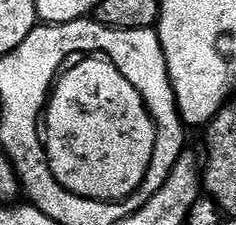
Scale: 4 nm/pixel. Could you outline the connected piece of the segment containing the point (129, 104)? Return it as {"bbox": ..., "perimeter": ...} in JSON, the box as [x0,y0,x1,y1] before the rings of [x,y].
{"bbox":[42,58,156,200],"perimeter":[[[80,58],[57,79],[49,95],[42,116],[42,139],[50,170],[66,190],[91,200],[124,200],[133,196],[146,178],[146,170],[154,158],[156,127],[142,94],[122,78],[111,60]]]}

